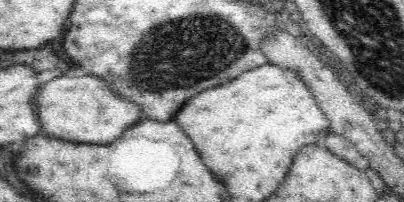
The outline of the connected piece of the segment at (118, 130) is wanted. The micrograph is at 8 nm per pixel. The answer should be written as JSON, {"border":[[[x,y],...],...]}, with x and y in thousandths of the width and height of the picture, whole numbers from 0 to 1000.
{"border":[[[163,366],[109,411],[89,460],[89,550],[104,639],[158,698],[277,708],[356,584],[342,515],[287,465],[257,401],[228,366],[193,381]]]}

